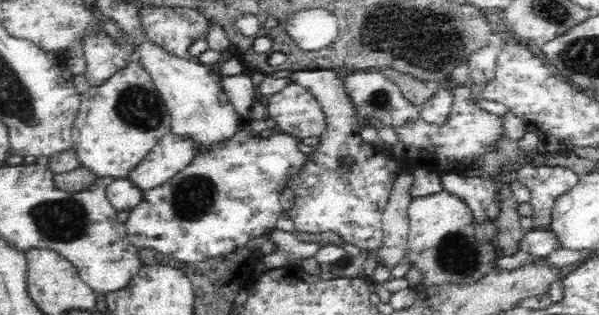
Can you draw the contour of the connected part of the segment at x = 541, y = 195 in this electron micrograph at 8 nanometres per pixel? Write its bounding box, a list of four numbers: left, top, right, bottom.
[516,164,579,228]

